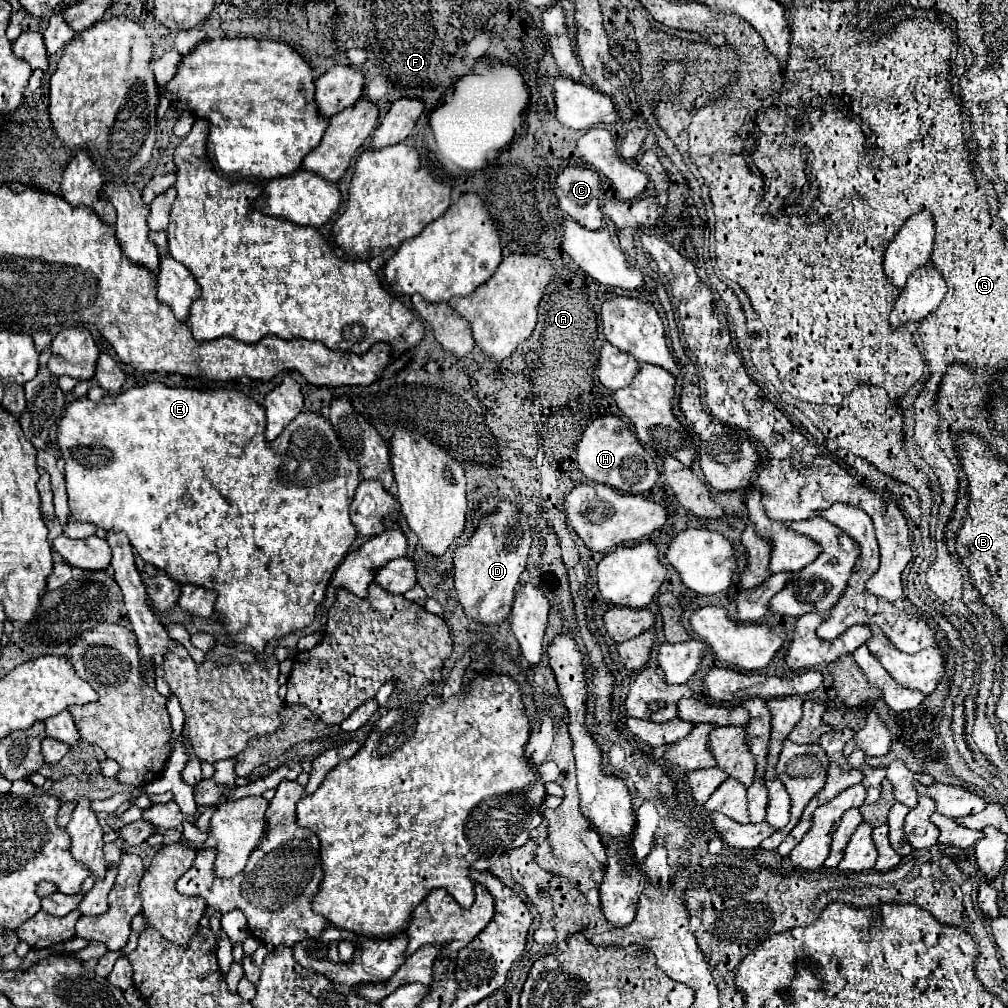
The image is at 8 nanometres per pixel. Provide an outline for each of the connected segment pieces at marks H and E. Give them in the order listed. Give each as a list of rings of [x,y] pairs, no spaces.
[[[610,414],[594,420],[582,432],[582,438],[576,446],[576,462],[588,480],[608,484],[620,492],[644,494],[658,480],[658,468],[654,458],[646,452],[646,448],[640,444],[634,432],[630,432],[628,424],[618,416]]]
[[[152,382],[140,388],[130,388],[116,396],[104,396],[100,402],[88,398],[78,398],[66,406],[62,420],[58,422],[58,446],[66,462],[66,488],[68,504],[74,512],[74,520],[92,522],[104,530],[124,532],[142,556],[144,562],[164,570],[170,578],[182,584],[196,584],[218,592],[218,614],[226,622],[226,630],[232,642],[246,644],[257,653],[262,653],[268,640],[284,638],[286,634],[306,628],[316,616],[316,608],[324,600],[326,586],[344,560],[346,552],[354,544],[358,530],[350,522],[348,506],[360,486],[358,464],[350,460],[346,450],[340,448],[340,440],[332,424],[314,412],[298,414],[288,428],[274,440],[264,440],[266,432],[266,410],[244,392],[238,390],[190,390],[190,388],[170,388],[162,382]]]

